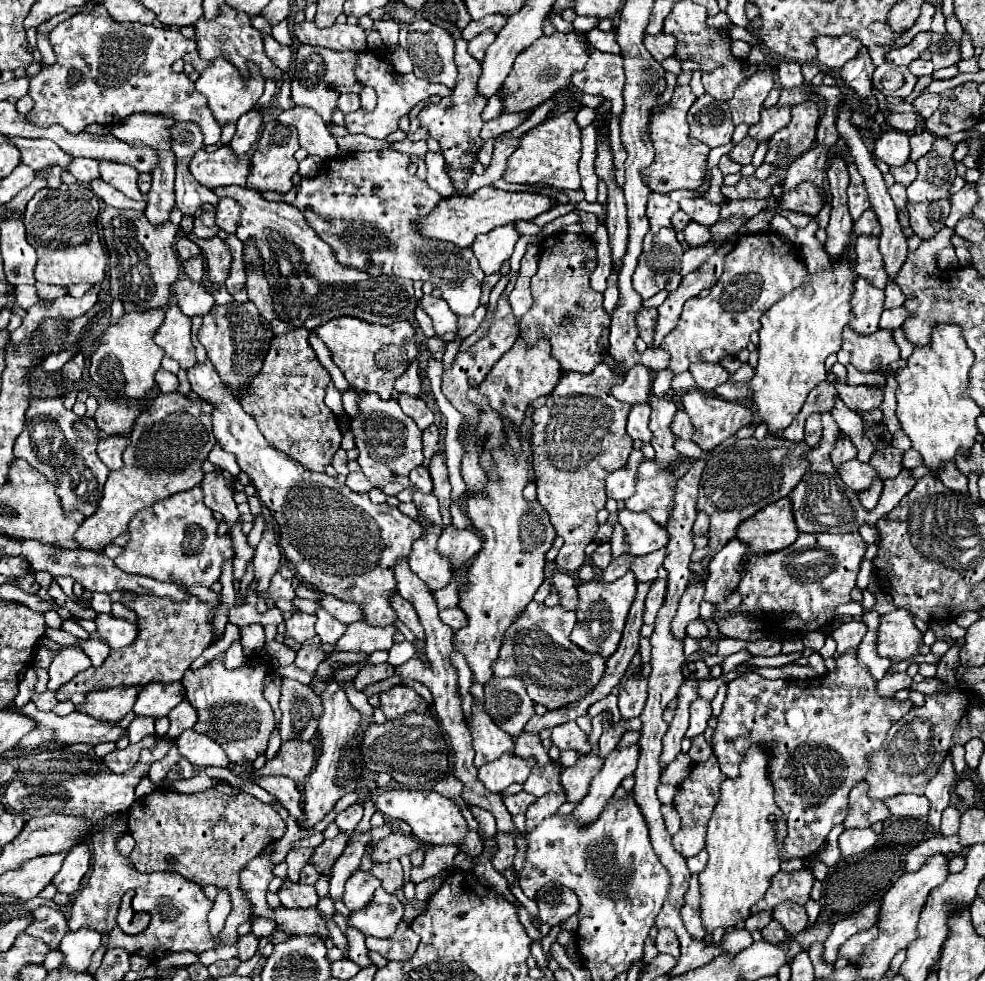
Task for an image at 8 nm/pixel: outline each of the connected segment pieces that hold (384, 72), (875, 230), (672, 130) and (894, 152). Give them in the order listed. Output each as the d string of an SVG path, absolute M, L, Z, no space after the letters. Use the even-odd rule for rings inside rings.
M369 51L359 55L359 65L355 69L355 75L363 85L371 85L377 91L377 107L375 107L373 113L367 113L360 108L356 112L346 115L345 127L349 129L349 133L365 133L365 135L377 137L377 139L385 139L387 135L397 131L399 129L399 117L407 115L419 101L423 101L431 95L447 97L451 93L449 87L439 85L439 83L431 83L427 79L419 79L413 73L407 73L407 75L399 77L393 71L393 65L389 63L389 59L377 57L375 53L369 53ZM397 79L401 79L401 85L397 83Z
M867 209L867 211L855 221L853 233L855 233L855 235L869 235L869 237L877 237L877 235L881 233L879 221L877 221L877 217L875 217L875 213L873 213L871 209Z
M687 85L675 87L675 93L673 93L669 107L661 113L651 115L649 137L651 137L653 147L655 147L655 161L647 169L643 169L643 177L649 181L651 191L669 193L673 189L697 189L703 183L709 147L703 145L701 141L695 141L689 137L689 125L685 121L687 109L695 99L697 97L693 95L691 87L687 87Z
M883 131L875 141L875 157L887 165L905 165L909 161L909 135L901 131Z

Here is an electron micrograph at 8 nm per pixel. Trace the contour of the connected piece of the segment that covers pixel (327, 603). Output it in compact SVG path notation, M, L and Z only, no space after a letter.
M325 593L319 595L319 607L325 609L327 613L331 613L341 623L361 621L361 613L359 613L359 607L355 603L343 603L331 595L325 595Z

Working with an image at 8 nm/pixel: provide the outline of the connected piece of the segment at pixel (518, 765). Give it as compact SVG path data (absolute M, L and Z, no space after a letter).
M505 753L493 763L487 763L479 769L477 777L479 781L491 791L491 793L501 793L507 789L511 783L525 783L533 767L533 761L525 761L521 757Z

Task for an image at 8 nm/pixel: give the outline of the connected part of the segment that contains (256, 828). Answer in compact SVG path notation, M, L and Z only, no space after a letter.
M155 789L139 797L129 809L129 833L137 841L131 863L141 873L177 871L199 887L217 885L231 895L231 913L221 931L221 943L237 943L237 927L251 921L251 903L239 885L239 873L247 861L255 859L267 845L279 841L285 833L285 821L279 813L247 793L223 795L215 789L201 793L177 793Z

